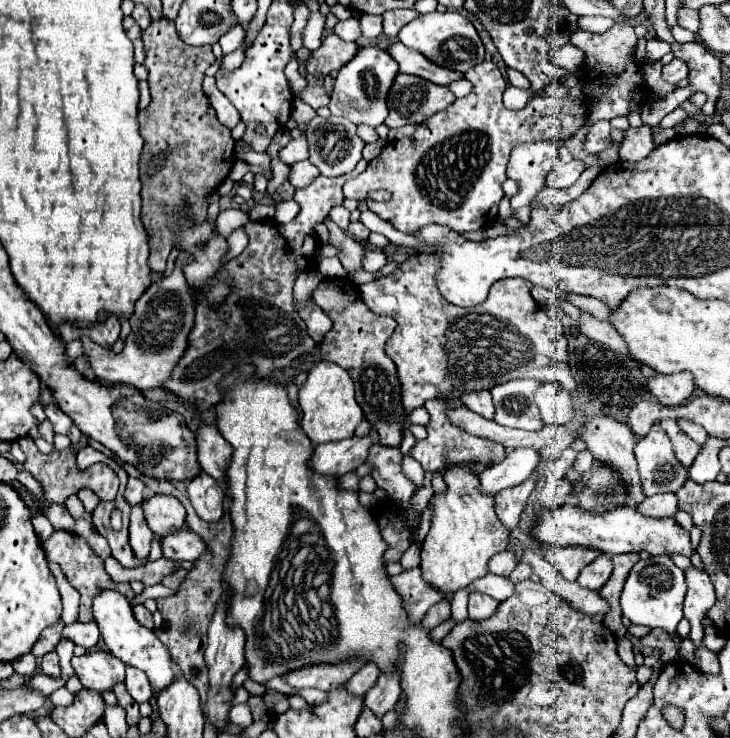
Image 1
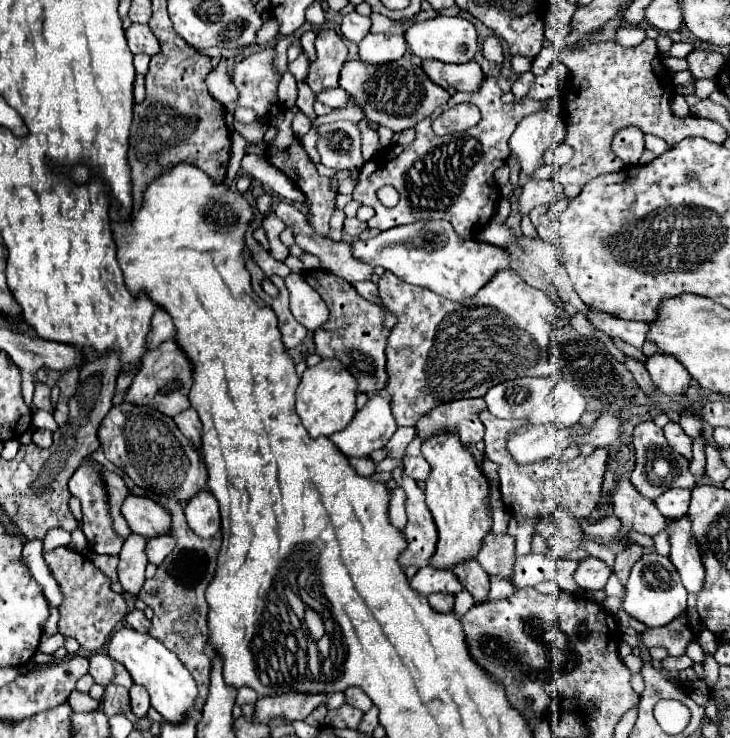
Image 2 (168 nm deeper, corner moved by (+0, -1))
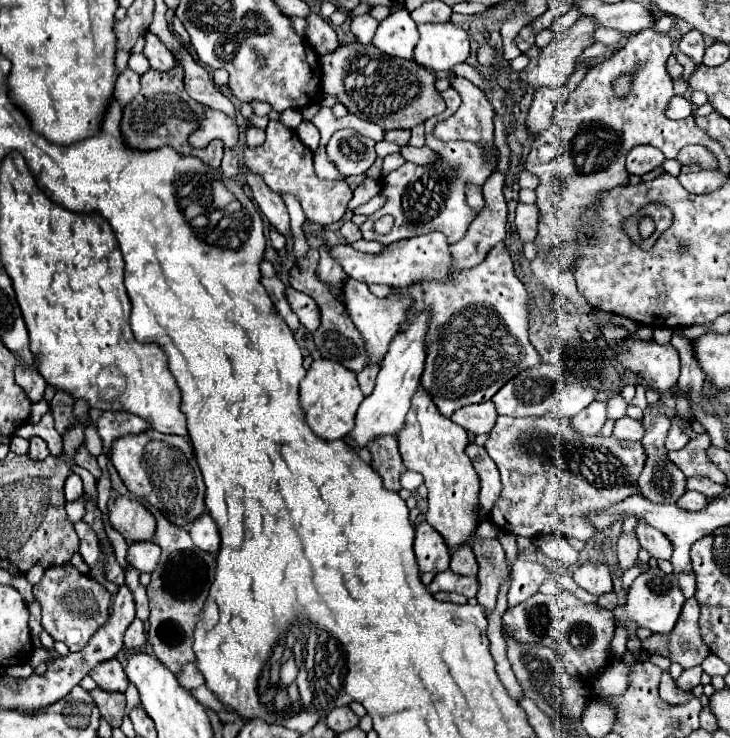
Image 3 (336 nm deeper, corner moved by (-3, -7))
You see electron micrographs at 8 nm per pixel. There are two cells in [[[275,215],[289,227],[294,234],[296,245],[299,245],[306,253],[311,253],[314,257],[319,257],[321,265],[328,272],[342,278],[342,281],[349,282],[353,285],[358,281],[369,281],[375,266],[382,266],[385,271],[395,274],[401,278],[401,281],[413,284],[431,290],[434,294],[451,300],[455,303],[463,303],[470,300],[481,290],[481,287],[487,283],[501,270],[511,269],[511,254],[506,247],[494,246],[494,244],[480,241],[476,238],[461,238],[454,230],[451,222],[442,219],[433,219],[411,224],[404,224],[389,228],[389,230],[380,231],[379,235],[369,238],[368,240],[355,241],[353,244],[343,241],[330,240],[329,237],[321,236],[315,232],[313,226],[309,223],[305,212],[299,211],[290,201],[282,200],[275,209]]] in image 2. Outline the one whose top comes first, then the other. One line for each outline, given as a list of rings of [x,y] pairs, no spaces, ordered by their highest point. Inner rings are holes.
[[[282,200],[275,209],[275,215],[282,220],[286,227],[292,230],[296,245],[299,245],[306,253],[311,253],[314,257],[319,257],[321,265],[324,269],[327,269],[328,272],[337,275],[338,278],[342,278],[342,281],[349,282],[349,285],[353,285],[358,281],[370,280],[374,267],[366,265],[365,262],[353,256],[352,244],[349,244],[349,242],[330,240],[329,237],[317,234],[313,226],[309,223],[305,212],[299,211],[293,203]]]
[[[433,219],[404,224],[380,231],[379,235],[352,244],[353,256],[371,265],[382,266],[401,281],[431,290],[434,294],[463,303],[470,300],[501,270],[511,269],[511,254],[506,247],[461,238],[451,222]]]

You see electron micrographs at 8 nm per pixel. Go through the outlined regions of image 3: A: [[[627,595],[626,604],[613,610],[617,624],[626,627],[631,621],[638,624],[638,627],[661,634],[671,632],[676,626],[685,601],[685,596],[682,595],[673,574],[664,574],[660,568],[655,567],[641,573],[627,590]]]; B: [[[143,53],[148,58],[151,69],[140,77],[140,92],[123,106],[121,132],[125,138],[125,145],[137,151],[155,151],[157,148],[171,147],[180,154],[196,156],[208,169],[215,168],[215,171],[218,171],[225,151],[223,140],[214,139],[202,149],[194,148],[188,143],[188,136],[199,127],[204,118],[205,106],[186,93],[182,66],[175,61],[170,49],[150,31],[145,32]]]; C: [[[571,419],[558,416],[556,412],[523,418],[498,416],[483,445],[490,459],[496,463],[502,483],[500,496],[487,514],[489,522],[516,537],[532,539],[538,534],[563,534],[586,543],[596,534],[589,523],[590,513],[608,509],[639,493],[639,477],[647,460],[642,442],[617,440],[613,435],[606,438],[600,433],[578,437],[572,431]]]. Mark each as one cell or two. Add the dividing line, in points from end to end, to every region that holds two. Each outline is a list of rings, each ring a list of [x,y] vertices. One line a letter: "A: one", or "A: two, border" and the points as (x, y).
A: one
B: two, border (176, 62), (168, 71), (151, 69)
C: one

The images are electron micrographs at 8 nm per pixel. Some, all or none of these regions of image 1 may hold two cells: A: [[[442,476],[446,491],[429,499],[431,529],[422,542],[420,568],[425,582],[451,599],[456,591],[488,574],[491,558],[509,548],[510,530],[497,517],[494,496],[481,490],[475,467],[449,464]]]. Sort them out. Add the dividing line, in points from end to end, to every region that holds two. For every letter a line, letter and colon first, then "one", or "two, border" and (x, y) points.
A: one

